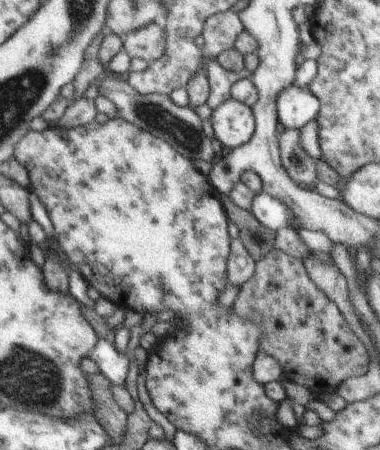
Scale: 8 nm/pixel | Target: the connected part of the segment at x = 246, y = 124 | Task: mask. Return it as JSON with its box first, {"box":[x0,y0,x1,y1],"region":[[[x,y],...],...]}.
{"box":[212,97,256,150],"region":[[[230,97],[212,111],[214,137],[224,145],[225,150],[232,150],[245,145],[254,134],[256,121],[251,107]]]}

